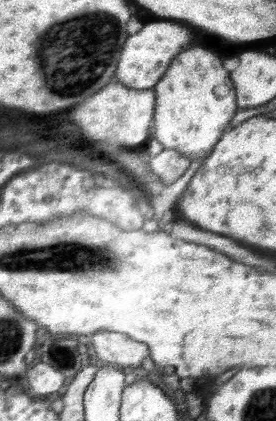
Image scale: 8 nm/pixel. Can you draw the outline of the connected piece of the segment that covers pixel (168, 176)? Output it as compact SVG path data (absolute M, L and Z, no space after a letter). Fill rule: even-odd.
M164 148L159 154L149 157L149 164L155 178L165 185L173 184L191 163L189 157L173 149Z

